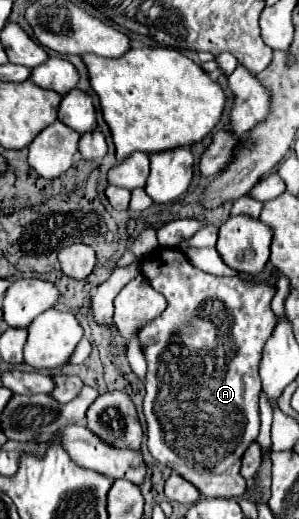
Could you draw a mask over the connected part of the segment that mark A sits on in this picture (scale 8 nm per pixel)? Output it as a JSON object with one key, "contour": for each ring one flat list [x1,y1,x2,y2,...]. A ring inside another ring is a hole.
{"contour":[[156,248,152,254,148,254,146,258,142,258,140,262,140,274,150,282,150,286,160,292,168,306,166,310,154,318,150,324,146,324,144,328,140,328,140,332,136,334,142,350,144,350,144,356,146,356,146,362,148,362,148,450,150,454,170,466,172,470,180,472,182,478,186,478,188,482,192,482,204,498,240,498,246,490,246,480,242,478,240,474,240,458,242,454,246,452,246,448,256,440,258,436,258,430,260,430,260,408,258,408,258,398,260,398,260,378,258,378,258,362,262,358,262,348,264,348,264,342,272,336,272,330,274,330,274,324,278,322,274,312,270,310,270,302,276,294,276,286,268,284,268,282,256,282,256,280,242,280,238,276,234,278,222,278,222,276,212,276,212,274,206,274,202,270,198,270,196,266,192,266,192,262,188,262,186,254,178,248]]}

